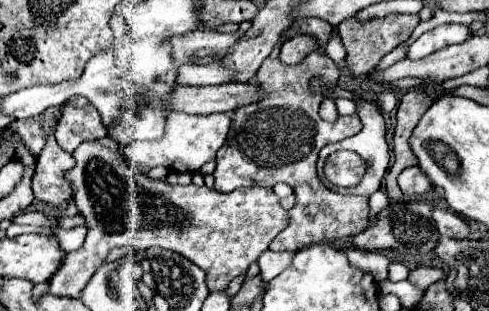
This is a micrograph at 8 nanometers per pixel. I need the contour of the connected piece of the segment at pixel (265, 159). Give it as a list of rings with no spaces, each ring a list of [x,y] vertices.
[[[274,49],[272,55],[258,69],[256,77],[250,81],[250,85],[256,85],[256,87],[260,81],[260,87],[264,89],[264,97],[260,101],[254,101],[250,105],[242,105],[238,109],[234,109],[228,139],[226,139],[226,145],[222,145],[222,149],[218,151],[216,169],[212,175],[214,175],[214,189],[222,191],[222,193],[230,193],[238,187],[272,189],[276,183],[290,185],[296,195],[296,205],[290,209],[290,223],[286,225],[284,231],[280,231],[274,237],[274,241],[270,243],[270,249],[272,251],[300,251],[302,247],[308,247],[318,241],[330,241],[330,239],[358,235],[368,227],[368,197],[334,193],[318,179],[318,173],[316,173],[316,161],[318,161],[320,149],[326,147],[328,143],[336,143],[336,141],[356,135],[362,129],[362,123],[356,115],[340,117],[336,123],[326,123],[318,115],[318,107],[324,101],[326,93],[314,91],[312,79],[320,77],[327,86],[335,86],[340,77],[338,65],[330,57],[326,57],[322,51],[314,51],[298,65],[284,65],[278,59],[278,53],[280,53],[280,49]]]

